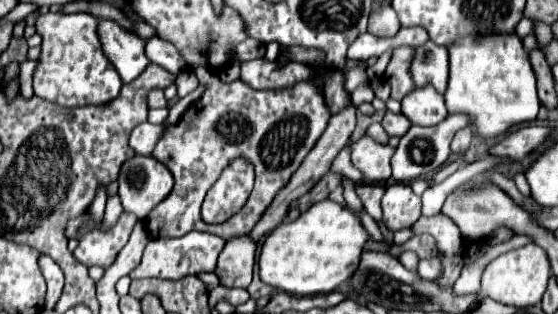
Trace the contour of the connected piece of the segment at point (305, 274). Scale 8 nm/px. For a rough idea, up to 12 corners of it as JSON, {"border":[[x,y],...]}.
{"border":[[318,201],[264,239],[260,279],[290,295],[350,279],[370,235]]}

